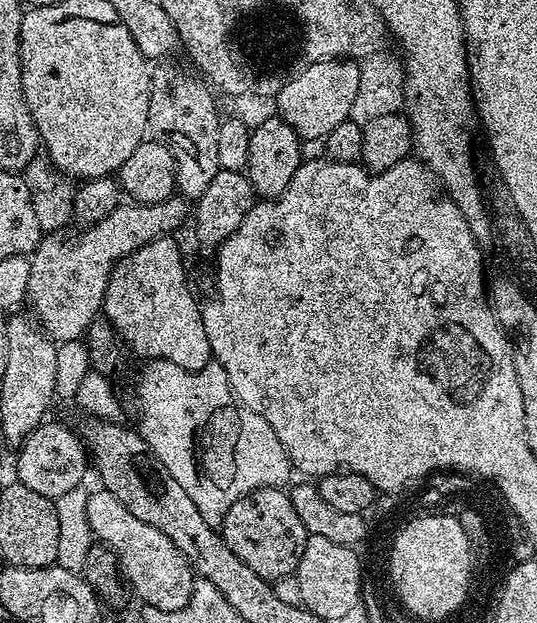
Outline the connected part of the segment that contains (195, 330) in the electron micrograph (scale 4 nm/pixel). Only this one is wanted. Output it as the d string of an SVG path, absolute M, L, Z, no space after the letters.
M159 236L115 263L101 312L115 329L116 337L137 355L147 356L148 361L172 360L177 366L196 372L212 363L211 343L209 334L205 334L200 301L195 301L187 285L183 252L178 242L171 239L175 238Z

